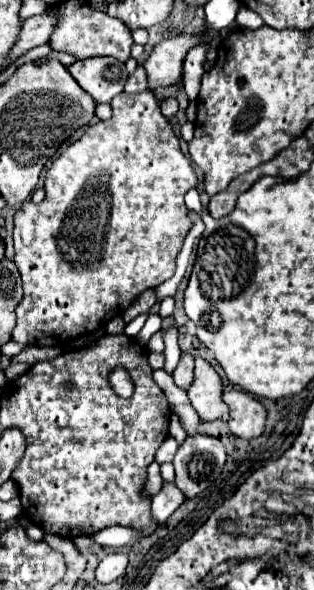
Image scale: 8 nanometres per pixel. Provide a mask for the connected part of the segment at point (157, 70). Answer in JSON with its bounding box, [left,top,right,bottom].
[142,32,218,90]

